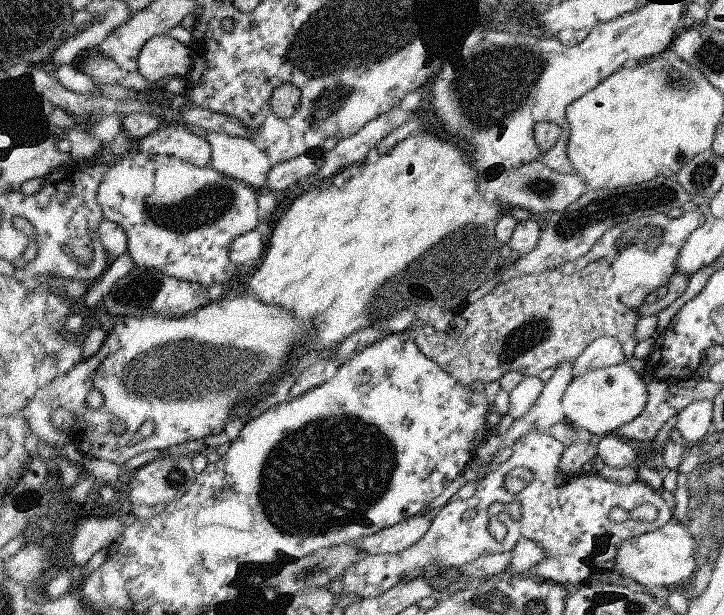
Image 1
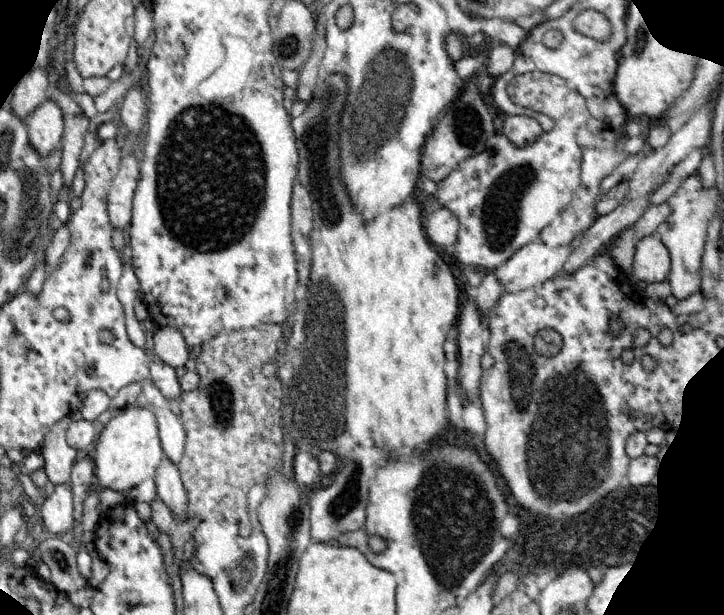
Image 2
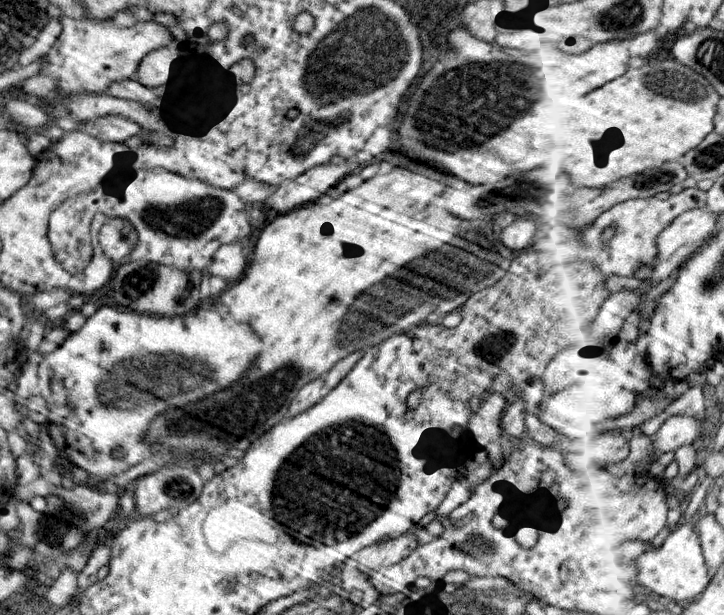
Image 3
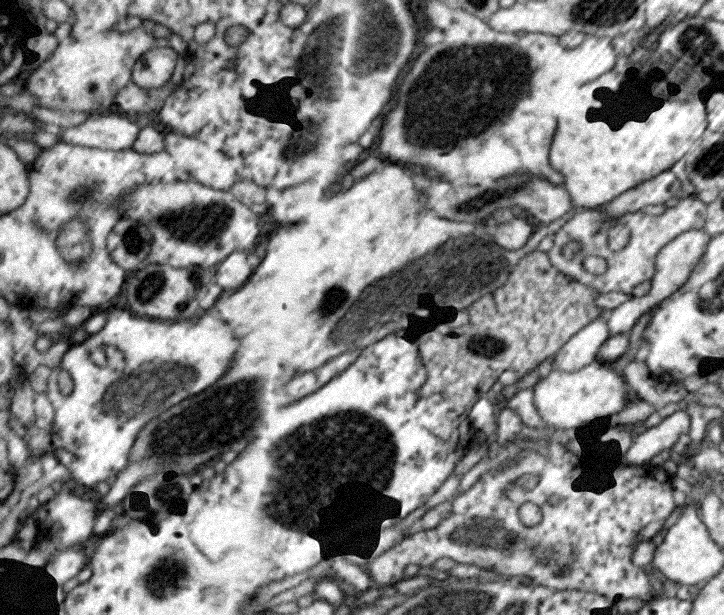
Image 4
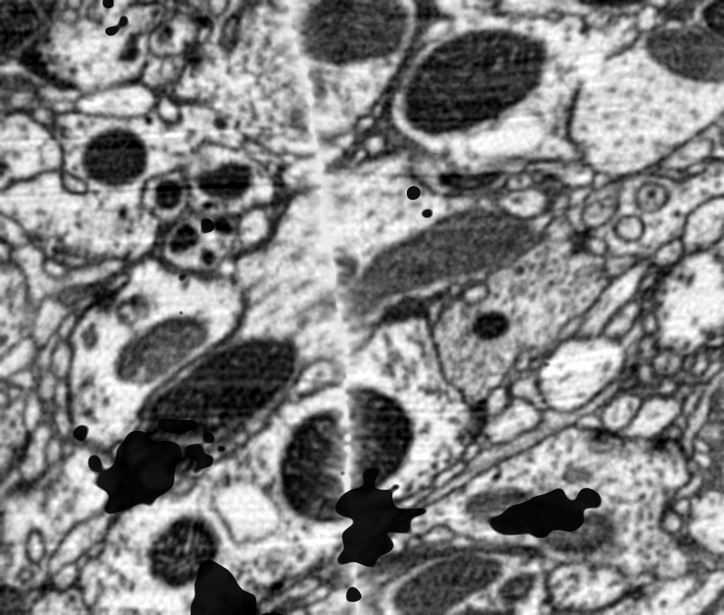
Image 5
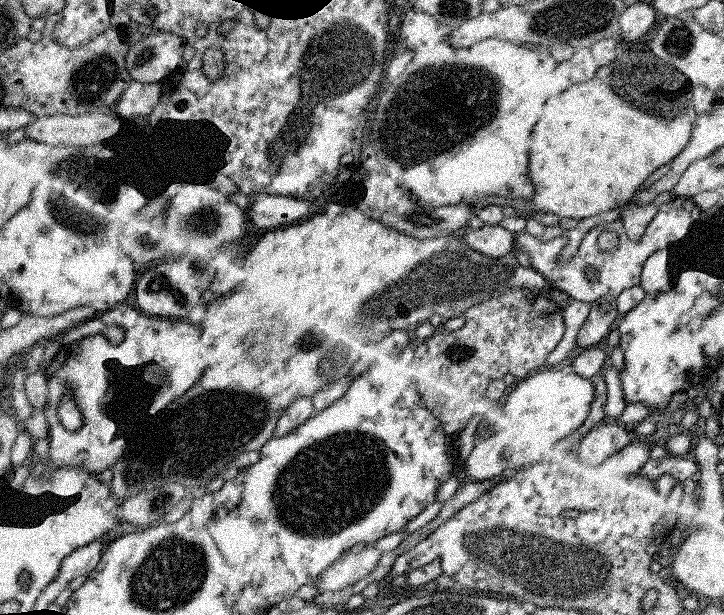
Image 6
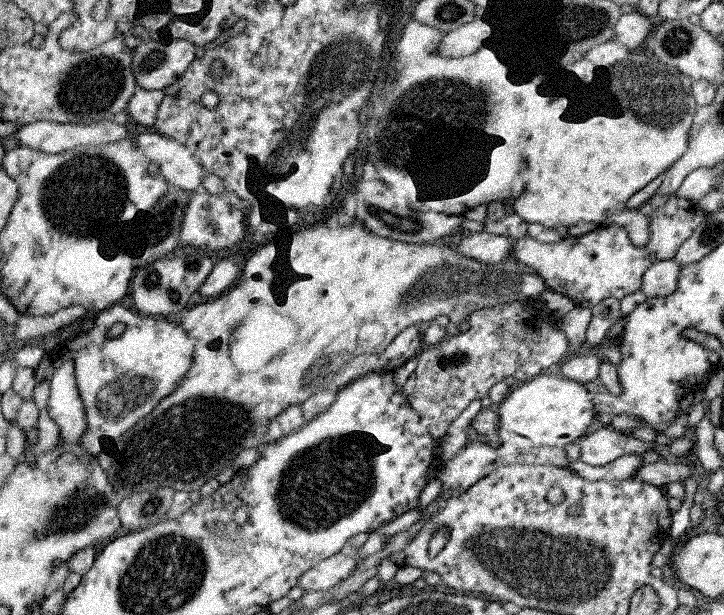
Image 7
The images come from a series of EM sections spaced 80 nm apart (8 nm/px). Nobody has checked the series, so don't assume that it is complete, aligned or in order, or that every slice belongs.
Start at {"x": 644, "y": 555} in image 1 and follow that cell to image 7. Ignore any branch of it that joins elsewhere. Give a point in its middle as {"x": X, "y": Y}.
{"x": 707, "y": 563}

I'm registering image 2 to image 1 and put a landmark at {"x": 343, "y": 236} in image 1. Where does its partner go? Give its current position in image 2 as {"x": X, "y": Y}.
{"x": 404, "y": 321}

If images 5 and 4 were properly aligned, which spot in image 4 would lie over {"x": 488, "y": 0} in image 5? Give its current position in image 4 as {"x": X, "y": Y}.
{"x": 465, "y": 16}

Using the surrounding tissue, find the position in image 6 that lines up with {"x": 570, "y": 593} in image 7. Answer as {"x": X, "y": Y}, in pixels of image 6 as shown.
{"x": 575, "y": 596}

